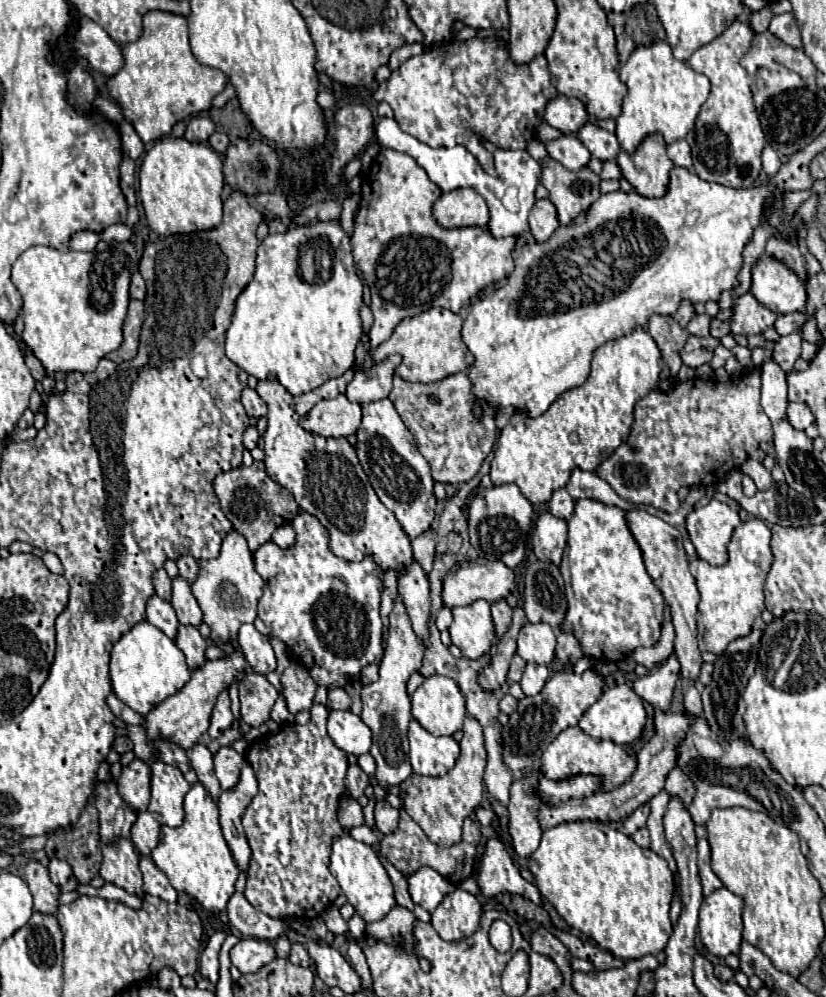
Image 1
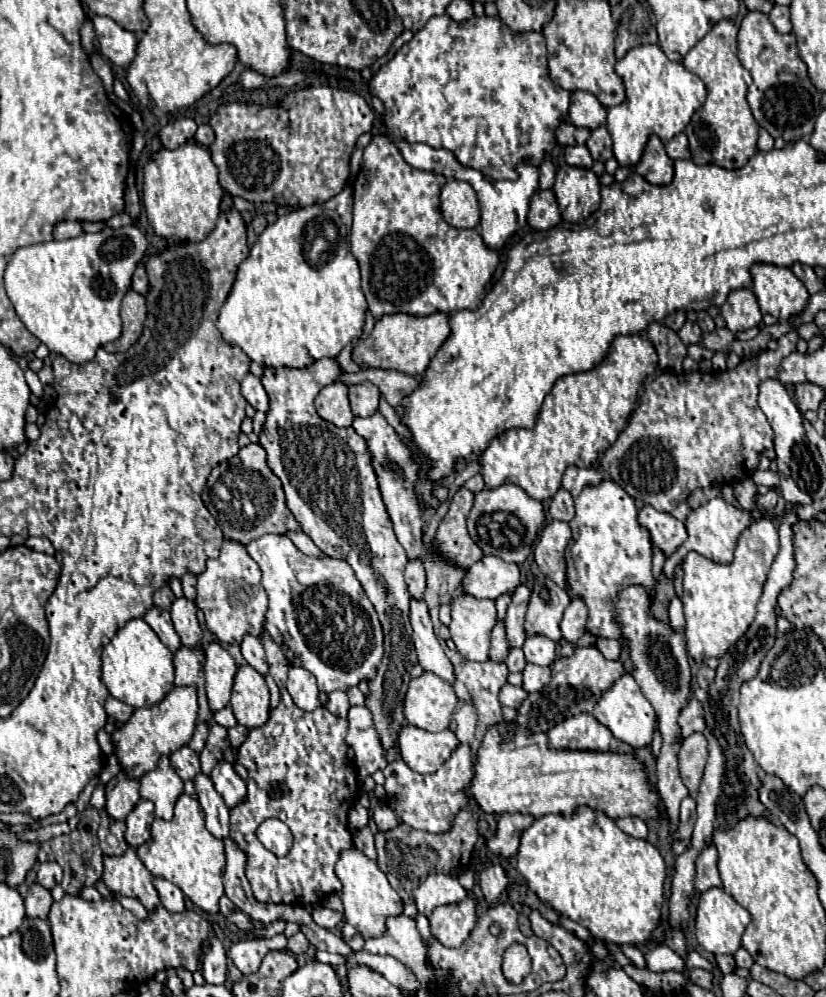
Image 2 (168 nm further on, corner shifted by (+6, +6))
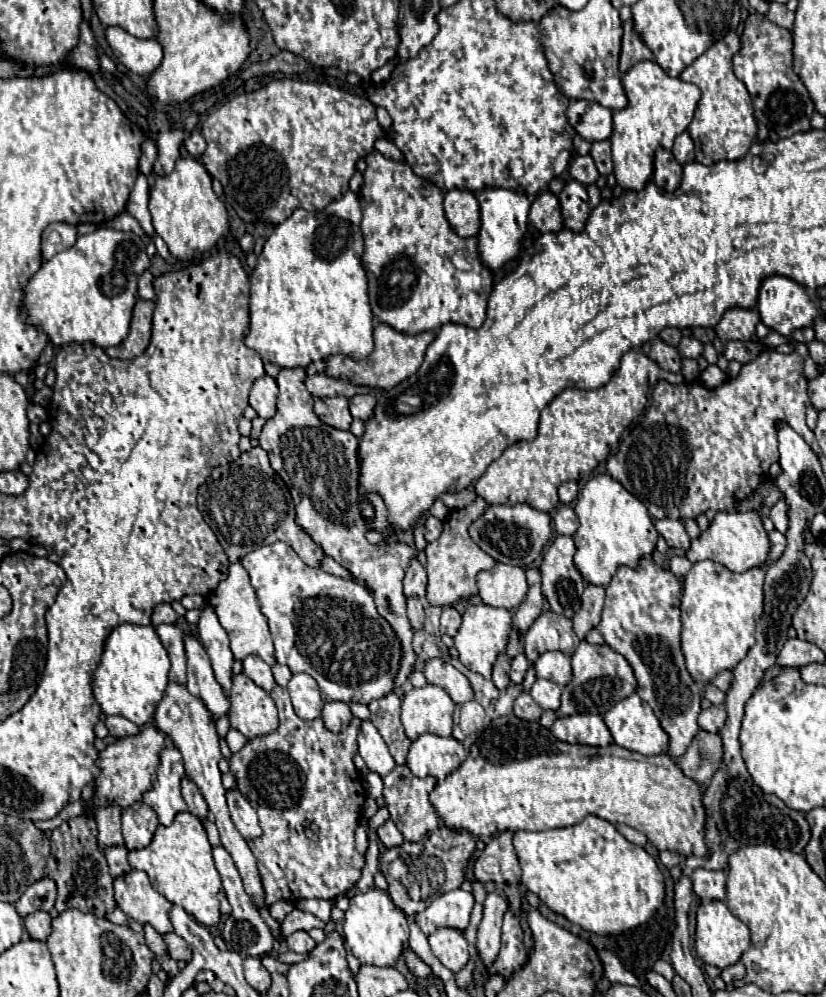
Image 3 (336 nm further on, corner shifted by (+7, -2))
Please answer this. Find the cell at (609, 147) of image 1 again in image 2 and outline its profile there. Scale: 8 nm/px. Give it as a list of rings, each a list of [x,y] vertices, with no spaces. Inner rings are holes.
[[[599,126],[597,130],[591,132],[589,140],[587,140],[587,148],[591,152],[591,156],[599,162],[607,162],[609,158],[613,158],[613,148],[611,148],[611,136],[607,132],[605,126]]]

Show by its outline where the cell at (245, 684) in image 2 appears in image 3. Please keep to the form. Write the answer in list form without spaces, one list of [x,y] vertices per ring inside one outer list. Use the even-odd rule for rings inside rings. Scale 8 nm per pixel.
[[[234,676],[230,690],[230,724],[246,738],[258,738],[276,732],[278,712],[266,690],[256,686],[248,676]]]

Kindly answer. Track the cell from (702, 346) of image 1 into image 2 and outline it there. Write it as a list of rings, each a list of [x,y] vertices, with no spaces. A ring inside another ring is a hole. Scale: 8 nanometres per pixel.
[[[717,328],[713,332],[707,332],[703,334],[703,346],[713,350],[713,352],[727,352],[729,344],[735,340],[735,334],[729,332],[727,328]]]

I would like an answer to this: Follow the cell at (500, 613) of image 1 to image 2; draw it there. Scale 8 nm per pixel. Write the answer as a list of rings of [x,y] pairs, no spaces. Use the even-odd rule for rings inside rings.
[[[499,620],[491,634],[491,660],[503,662],[507,658],[507,654],[509,654],[509,646],[507,646],[507,636],[505,636],[505,626]]]

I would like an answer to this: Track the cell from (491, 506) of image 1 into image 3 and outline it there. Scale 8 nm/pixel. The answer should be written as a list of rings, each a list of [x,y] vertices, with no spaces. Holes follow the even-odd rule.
[[[498,504],[488,506],[486,512],[472,522],[468,532],[474,544],[488,556],[492,556],[496,562],[528,568],[536,562],[536,558],[542,554],[542,548],[548,544],[552,536],[550,524],[552,522],[546,512],[540,512],[528,504],[514,504],[514,506]]]

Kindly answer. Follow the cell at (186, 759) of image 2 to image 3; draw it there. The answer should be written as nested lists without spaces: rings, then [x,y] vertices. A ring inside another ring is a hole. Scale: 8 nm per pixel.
[[[188,776],[182,778],[182,796],[184,796],[186,804],[188,804],[188,812],[196,814],[200,820],[206,818],[206,814],[208,814],[208,804],[204,802],[204,796],[200,794],[198,786],[196,786],[196,784],[192,782],[192,778],[188,778]]]

